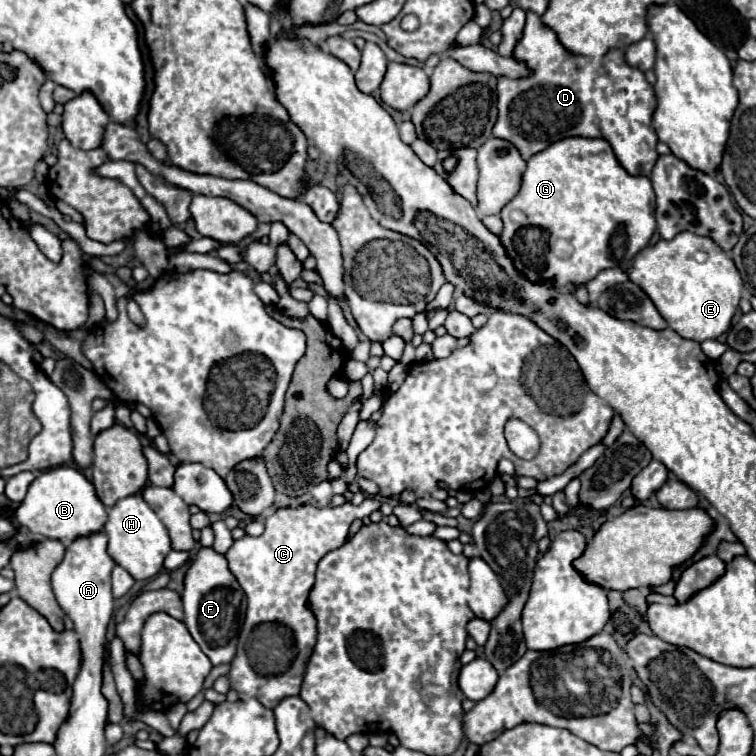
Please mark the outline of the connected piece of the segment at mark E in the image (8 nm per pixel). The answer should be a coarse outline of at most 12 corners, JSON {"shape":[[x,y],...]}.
{"shape":[[689,231],[643,248],[625,274],[679,336],[731,326],[743,280]]}

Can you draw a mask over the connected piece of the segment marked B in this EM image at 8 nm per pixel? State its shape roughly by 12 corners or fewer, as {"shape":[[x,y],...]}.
{"shape":[[77,468],[41,472],[15,518],[69,544],[101,532],[107,510]]}

